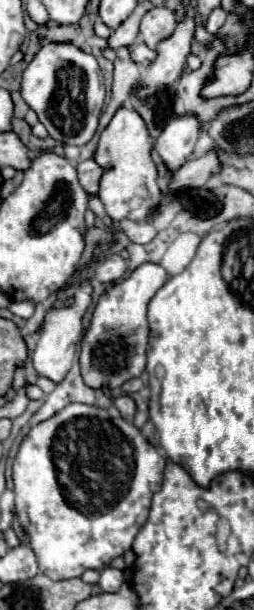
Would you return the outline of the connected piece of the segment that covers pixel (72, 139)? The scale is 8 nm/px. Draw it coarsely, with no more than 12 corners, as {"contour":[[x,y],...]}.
{"contour":[[48,42],[20,94],[50,138],[84,146],[106,90],[92,54]]}

